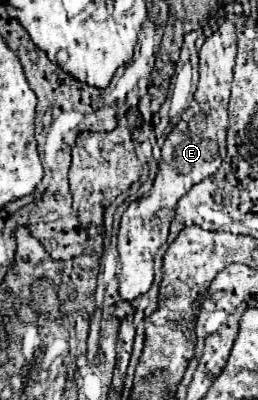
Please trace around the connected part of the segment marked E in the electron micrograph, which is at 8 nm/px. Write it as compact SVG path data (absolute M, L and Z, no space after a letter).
M225 20L217 32L213 32L199 50L199 84L191 106L183 112L179 124L167 136L161 152L159 172L147 198L131 202L121 218L119 228L119 296L123 300L135 300L145 294L153 284L153 256L167 240L169 224L175 216L175 206L193 184L215 174L221 166L221 144L227 136L227 100L233 80L237 52L237 32L231 20Z

